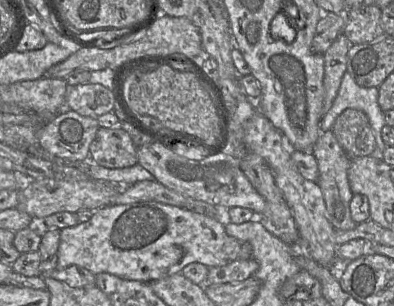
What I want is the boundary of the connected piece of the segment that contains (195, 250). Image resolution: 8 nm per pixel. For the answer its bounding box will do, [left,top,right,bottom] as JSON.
[56,201,244,283]

